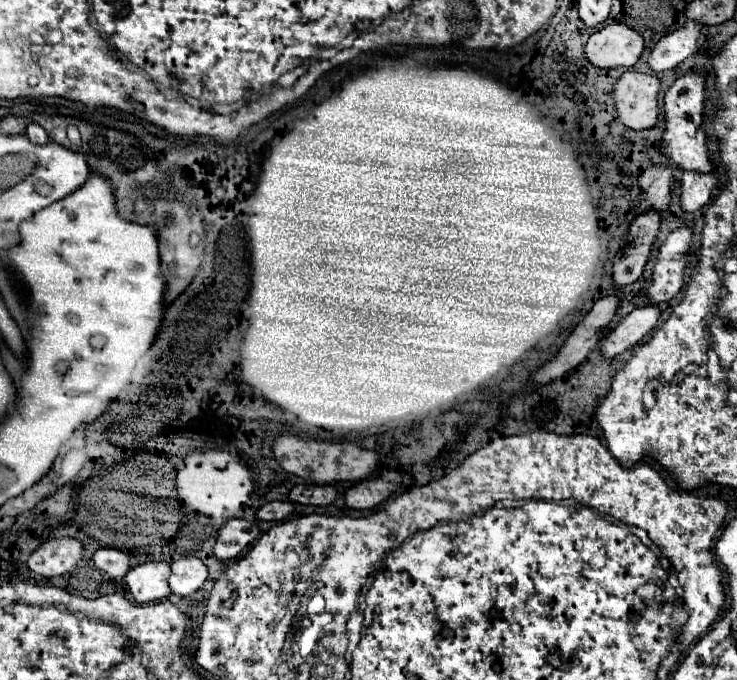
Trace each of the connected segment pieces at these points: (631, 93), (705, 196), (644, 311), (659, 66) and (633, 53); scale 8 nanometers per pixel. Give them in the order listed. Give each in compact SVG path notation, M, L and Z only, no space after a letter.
M628 70L614 84L614 106L620 122L630 130L646 130L658 122L658 90L656 76Z
M684 172L680 180L680 208L682 212L696 212L702 206L706 206L712 198L712 192L718 184L718 178L714 174L694 174Z
M642 306L632 310L626 318L618 322L618 326L604 336L604 344L600 346L600 352L604 358L614 358L616 354L622 354L624 350L638 344L658 322L660 310L658 306Z
M686 22L684 28L662 36L654 46L654 50L650 52L648 66L654 72L674 70L682 60L686 60L696 52L696 40L698 40L700 28L702 24L698 22Z
M612 22L604 24L602 30L588 38L584 56L600 70L612 70L618 66L632 68L638 62L642 50L644 40L636 30L628 28L626 24Z

